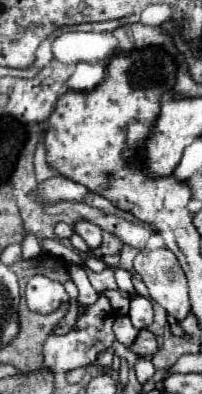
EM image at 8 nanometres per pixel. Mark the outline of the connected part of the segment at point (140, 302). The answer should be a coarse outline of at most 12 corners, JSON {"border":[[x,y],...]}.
{"border":[[147,298],[131,300],[129,318],[135,328],[153,322],[153,306]]}

